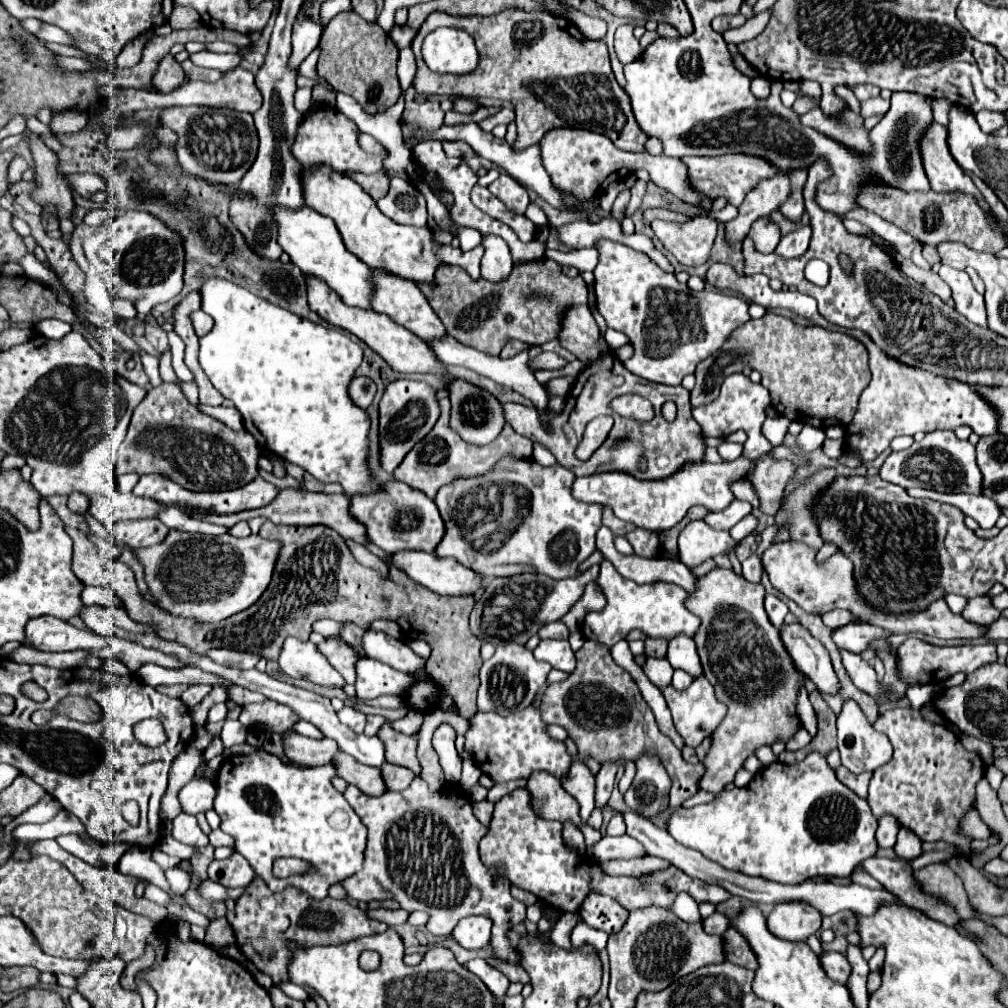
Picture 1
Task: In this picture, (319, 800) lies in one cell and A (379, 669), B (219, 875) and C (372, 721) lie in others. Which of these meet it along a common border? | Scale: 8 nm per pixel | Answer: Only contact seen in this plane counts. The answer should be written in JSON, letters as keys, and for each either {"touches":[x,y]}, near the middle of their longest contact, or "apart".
{"A":"apart","B":{"touches":[247,861]},"C":"apart"}

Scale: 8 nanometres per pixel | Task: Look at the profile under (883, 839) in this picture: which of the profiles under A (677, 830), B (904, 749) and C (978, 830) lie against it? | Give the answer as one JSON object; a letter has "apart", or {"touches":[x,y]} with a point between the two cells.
{"A":{"touches":[875,833]},"B":{"touches":[893,816]},"C":"apart"}

